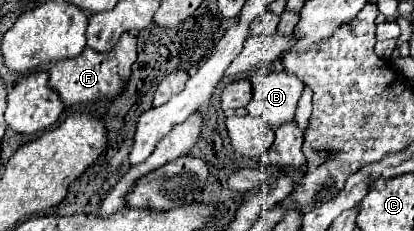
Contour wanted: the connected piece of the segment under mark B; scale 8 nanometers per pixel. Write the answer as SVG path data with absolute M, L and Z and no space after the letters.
M259 68L251 74L253 98L247 104L247 110L261 118L271 128L277 128L295 118L297 100L303 92L303 82L287 74L285 70Z

